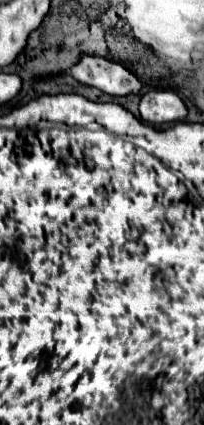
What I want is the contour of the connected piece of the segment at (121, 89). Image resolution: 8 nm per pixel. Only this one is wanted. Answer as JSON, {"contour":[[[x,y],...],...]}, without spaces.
{"contour":[[[83,55],[77,65],[69,71],[73,79],[83,85],[91,85],[101,89],[107,95],[129,95],[141,91],[141,81],[121,63],[109,61],[105,57],[89,57]]]}

